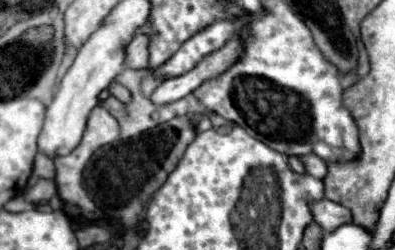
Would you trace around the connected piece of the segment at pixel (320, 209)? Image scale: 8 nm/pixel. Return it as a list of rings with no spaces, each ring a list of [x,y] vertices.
[[[327,198],[323,200],[317,200],[311,204],[311,214],[313,214],[313,220],[325,230],[325,232],[331,232],[347,222],[351,222],[351,212],[337,204],[337,202],[331,202]]]

